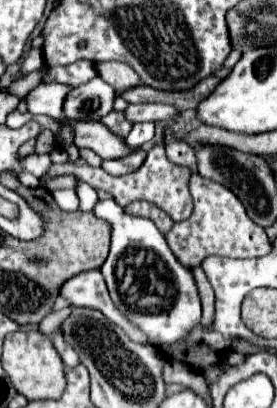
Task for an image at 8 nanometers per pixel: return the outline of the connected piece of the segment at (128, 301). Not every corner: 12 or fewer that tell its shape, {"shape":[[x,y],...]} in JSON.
{"shape":[[112,198],[100,272],[116,308],[174,344],[202,316],[192,272]]}

